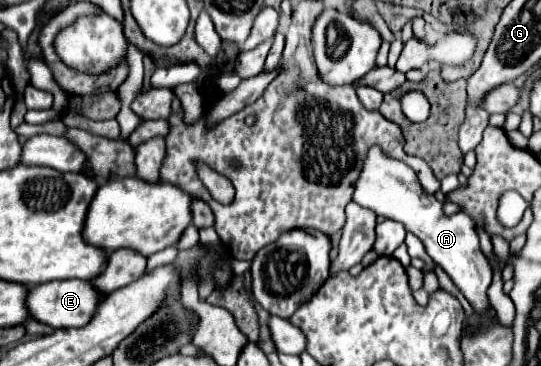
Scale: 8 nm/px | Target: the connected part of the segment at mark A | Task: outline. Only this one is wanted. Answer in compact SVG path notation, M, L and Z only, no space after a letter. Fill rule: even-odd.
M372 146L364 158L364 166L360 170L358 180L354 182L354 198L356 204L384 216L388 220L400 222L406 232L412 232L424 244L430 258L452 278L452 282L460 288L466 300L472 304L478 316L490 314L490 304L486 298L486 290L492 282L492 272L478 242L476 224L466 212L456 212L446 216L442 210L442 202L434 196L426 194L420 186L414 170L396 158L386 156L380 146Z

